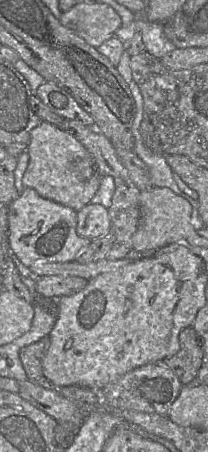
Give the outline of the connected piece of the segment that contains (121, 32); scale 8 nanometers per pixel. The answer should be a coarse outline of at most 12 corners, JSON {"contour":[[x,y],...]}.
{"contour":[[137,17],[115,32],[124,44],[140,37],[157,59],[176,49],[163,24]]}

